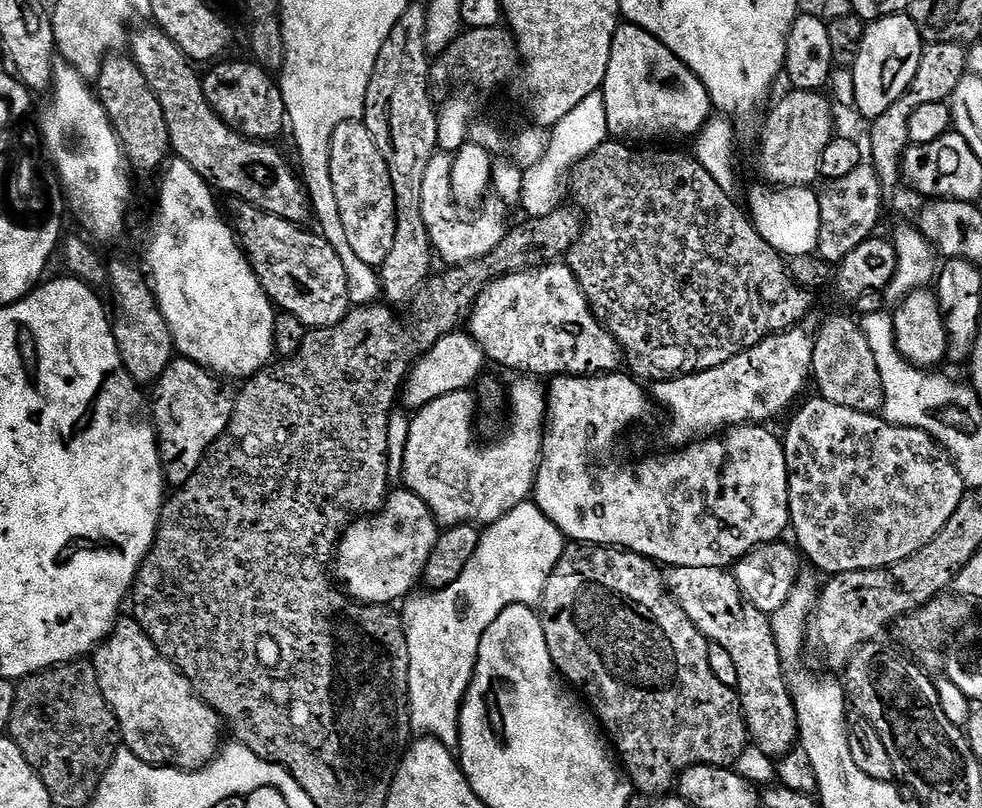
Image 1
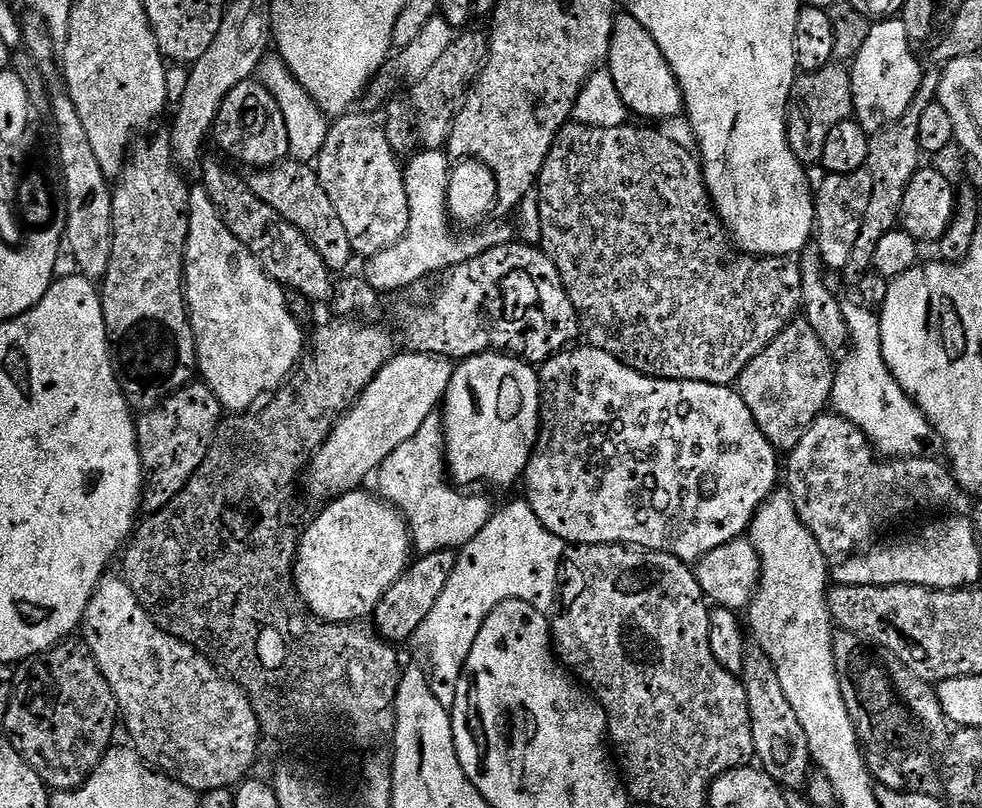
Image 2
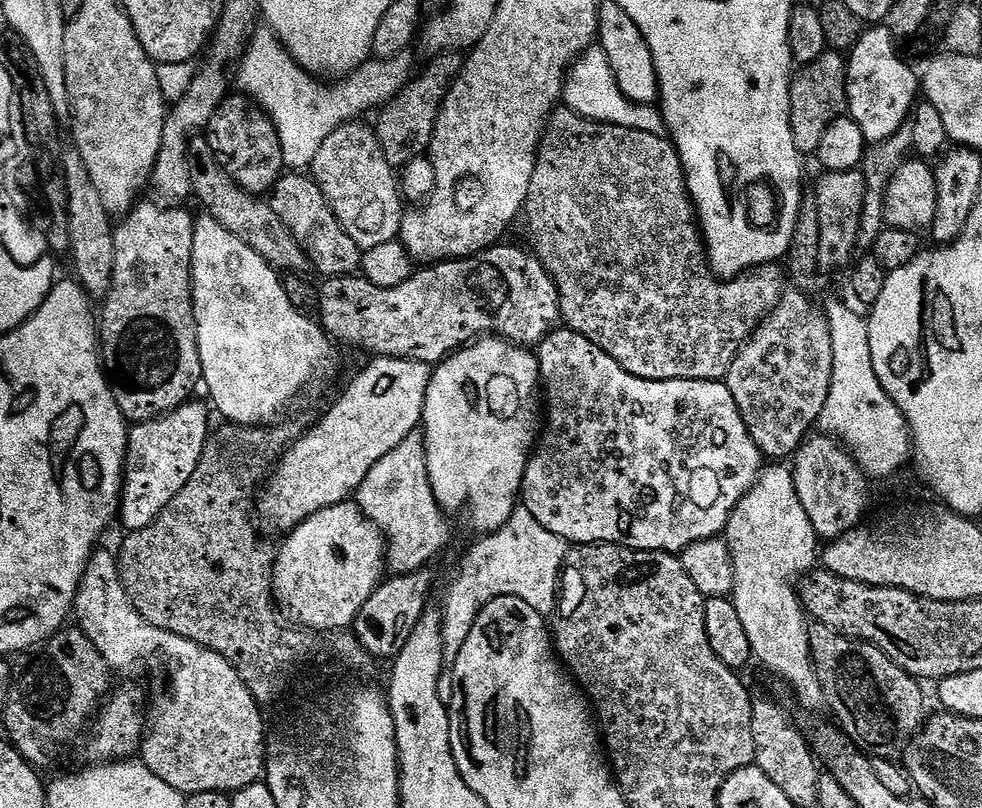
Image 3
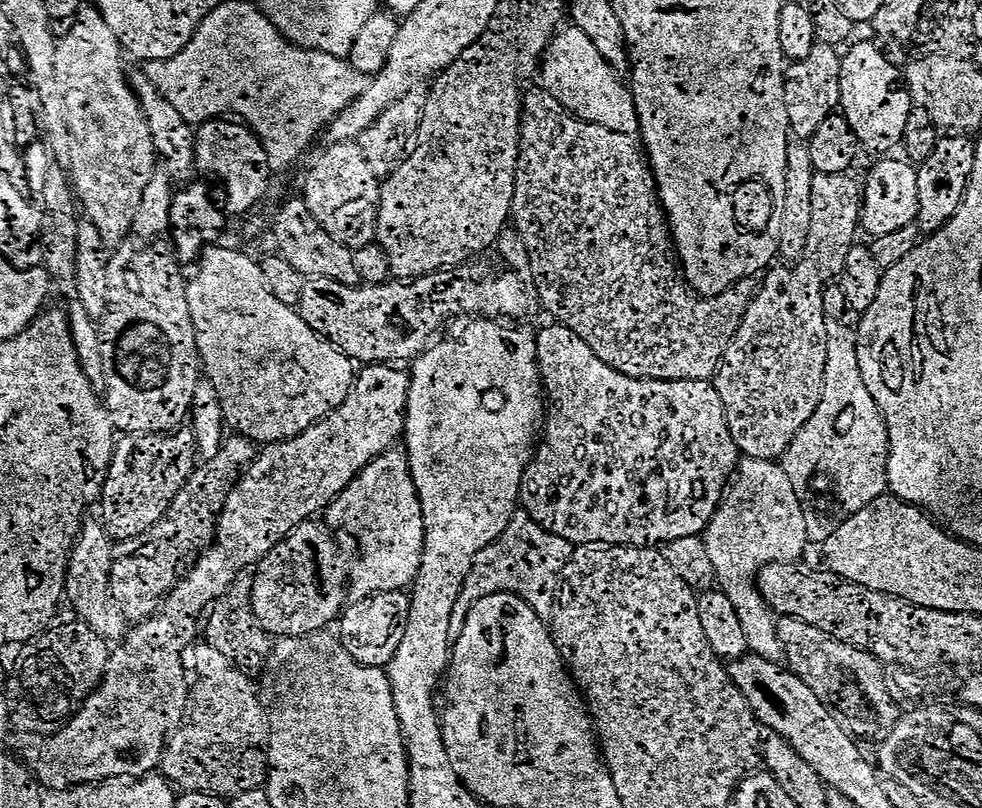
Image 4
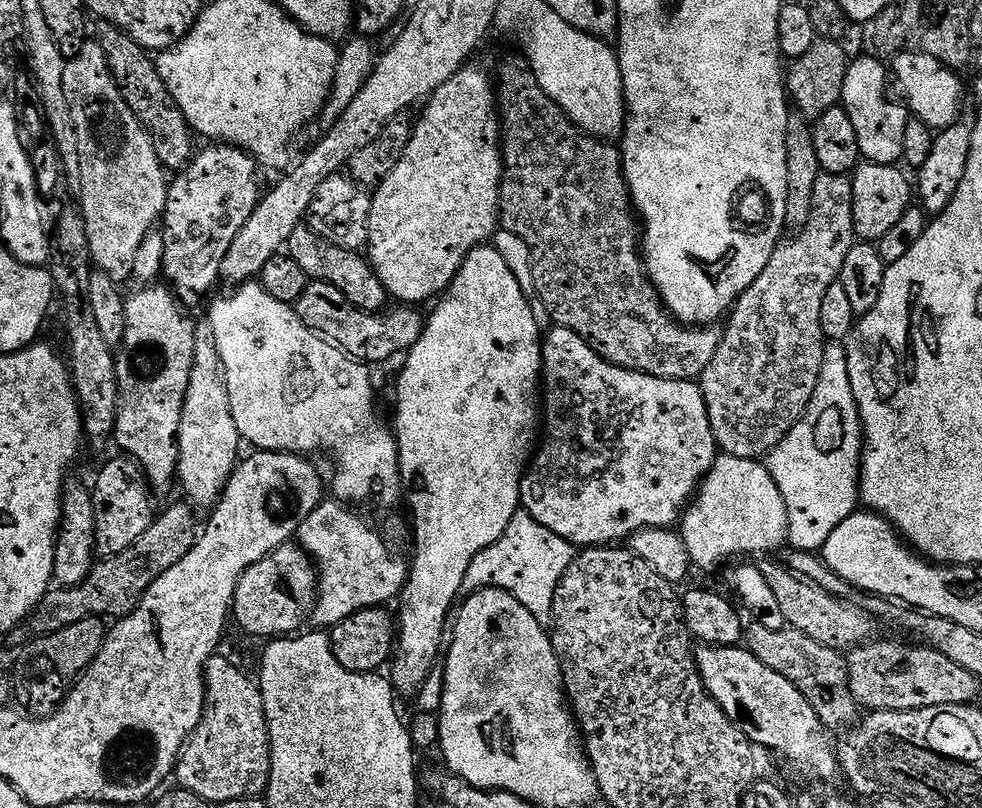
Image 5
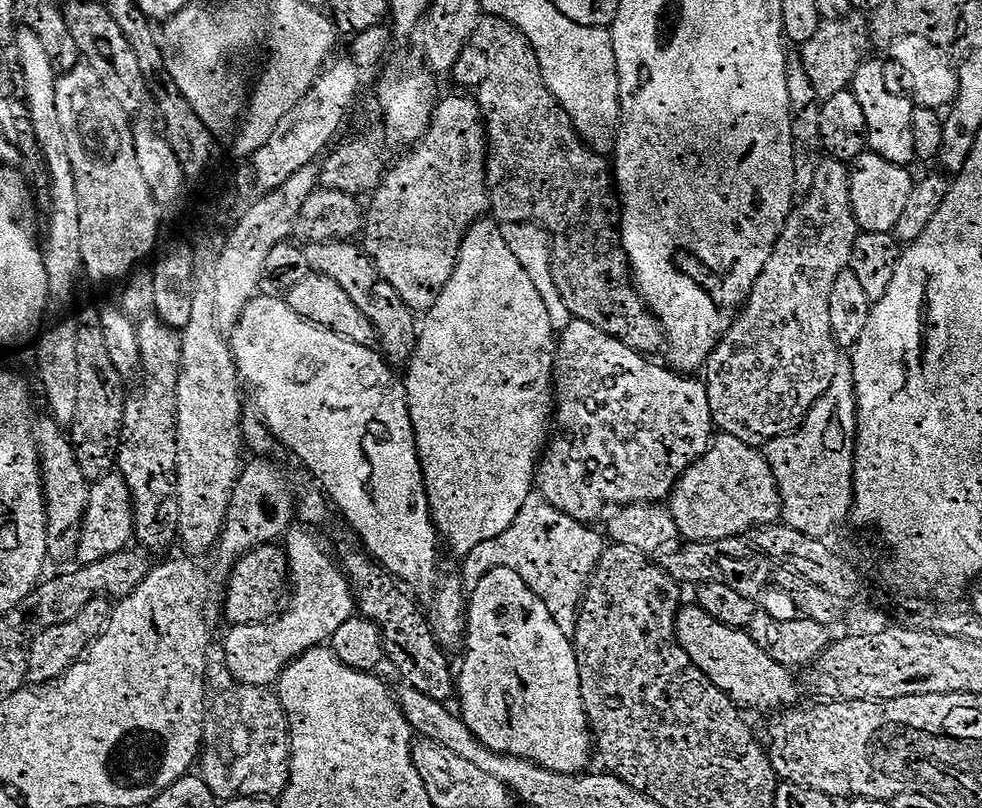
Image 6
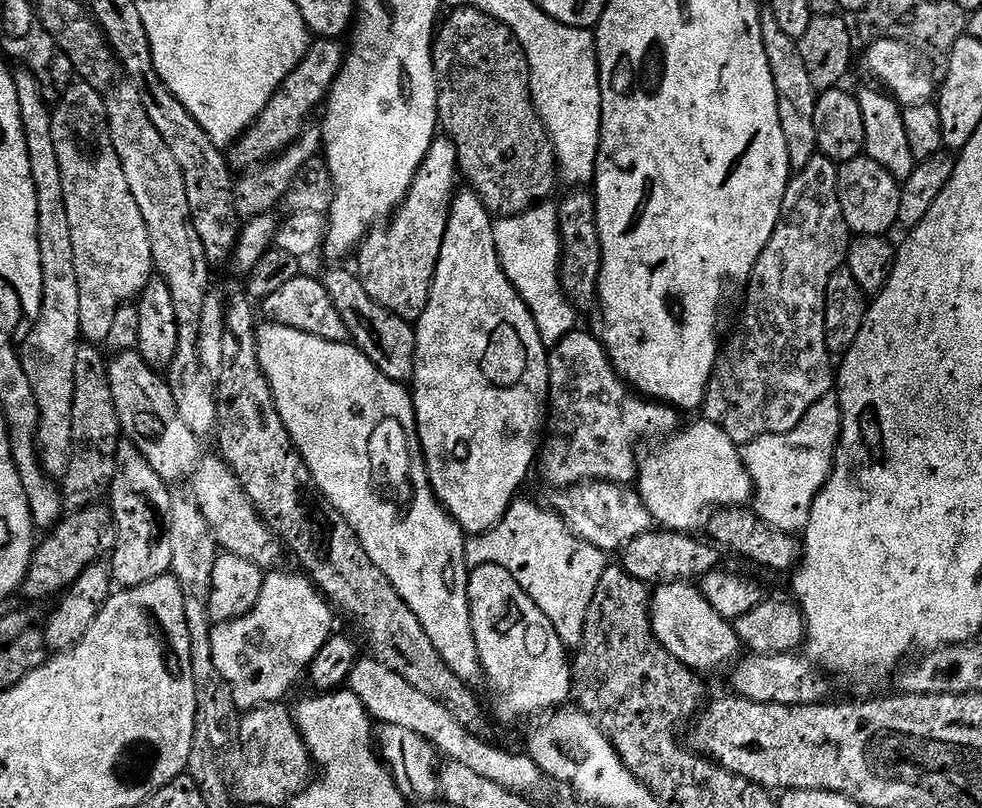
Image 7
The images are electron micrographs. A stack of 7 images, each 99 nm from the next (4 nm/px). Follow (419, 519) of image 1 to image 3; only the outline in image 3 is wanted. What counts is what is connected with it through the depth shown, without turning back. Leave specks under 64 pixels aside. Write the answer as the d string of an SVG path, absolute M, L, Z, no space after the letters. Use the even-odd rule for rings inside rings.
M355 502L335 504L318 513L318 518L305 518L300 524L301 536L284 548L277 567L278 586L297 624L307 622L319 628L343 625L351 629L370 594L382 583L380 571L384 564L386 568L386 537Z

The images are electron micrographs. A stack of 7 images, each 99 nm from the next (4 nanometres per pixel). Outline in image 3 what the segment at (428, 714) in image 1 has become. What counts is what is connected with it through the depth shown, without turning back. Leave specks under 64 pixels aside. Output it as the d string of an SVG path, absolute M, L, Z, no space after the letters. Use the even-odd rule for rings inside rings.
M517 506L512 517L498 531L479 538L481 540L465 554L460 573L453 578L444 596L440 633L444 639L444 659L448 662L458 658L462 646L466 646L466 638L470 638L478 614L494 598L518 594L518 598L528 600L530 606L545 618L551 617L558 608L558 589L569 550L562 538L550 534L550 530L546 530L546 526L523 506Z

